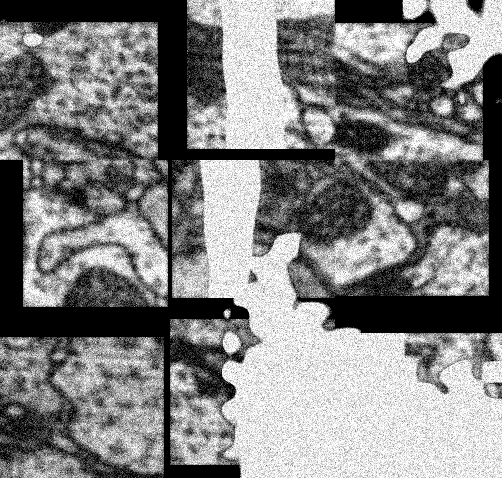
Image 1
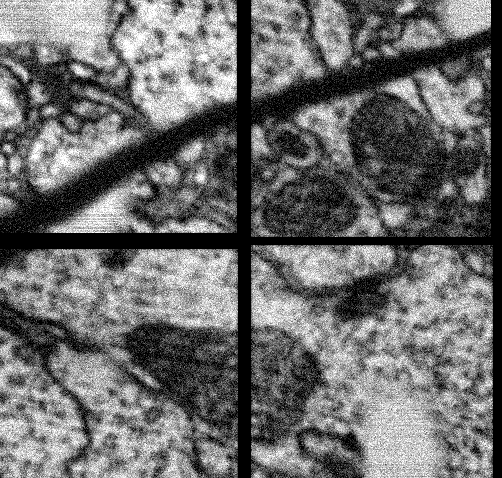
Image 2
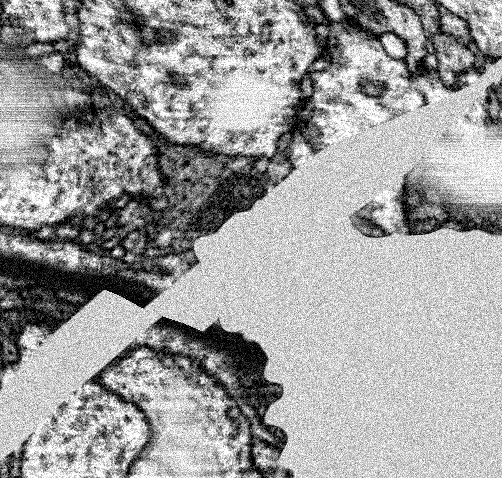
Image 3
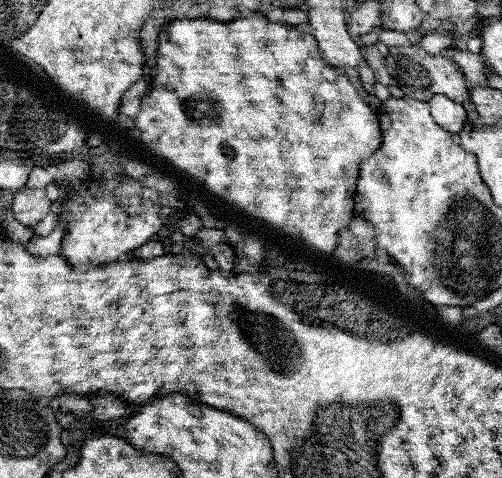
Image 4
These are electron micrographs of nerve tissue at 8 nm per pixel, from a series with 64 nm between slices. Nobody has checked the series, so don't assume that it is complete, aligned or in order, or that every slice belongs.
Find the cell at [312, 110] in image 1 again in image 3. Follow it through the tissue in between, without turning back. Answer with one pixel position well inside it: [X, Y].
[269, 460]

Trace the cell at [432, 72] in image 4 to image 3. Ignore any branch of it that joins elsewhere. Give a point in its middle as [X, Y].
[377, 13]

